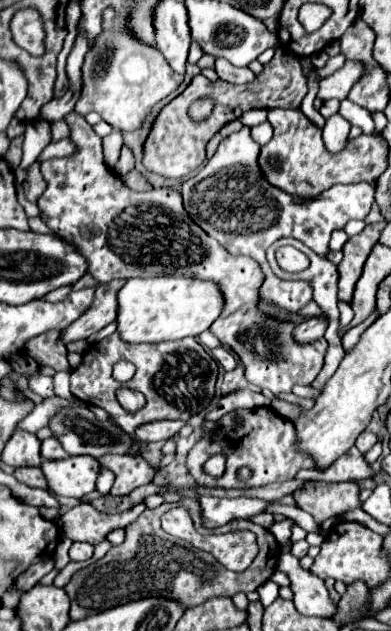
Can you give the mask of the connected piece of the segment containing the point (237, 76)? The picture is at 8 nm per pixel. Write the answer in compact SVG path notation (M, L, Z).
M218 58L216 60L216 72L220 76L220 80L226 80L230 84L248 84L256 78L256 74L250 70L250 68L238 68L238 66L232 66L228 60L224 58Z

